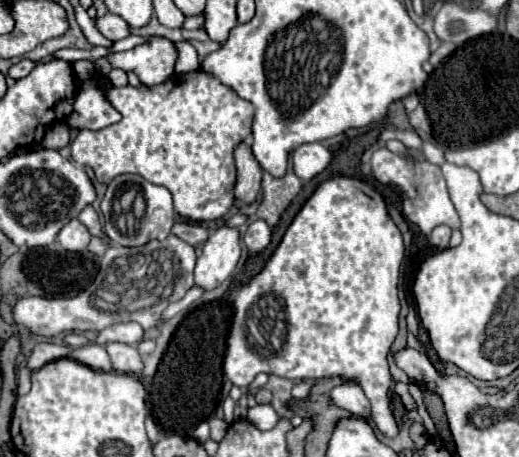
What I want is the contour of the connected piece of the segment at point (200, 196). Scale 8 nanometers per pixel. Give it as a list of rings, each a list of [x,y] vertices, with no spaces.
[[[201,70],[189,74],[173,74],[165,84],[153,88],[111,88],[107,92],[107,98],[123,118],[121,122],[97,132],[81,130],[71,144],[71,156],[75,162],[91,166],[97,180],[105,184],[115,176],[129,172],[139,174],[153,184],[165,186],[173,194],[175,212],[193,222],[217,220],[231,210],[235,202],[233,190],[237,182],[233,148],[249,136],[253,122],[253,106],[247,100],[239,98],[231,88],[223,86],[217,78]]]

